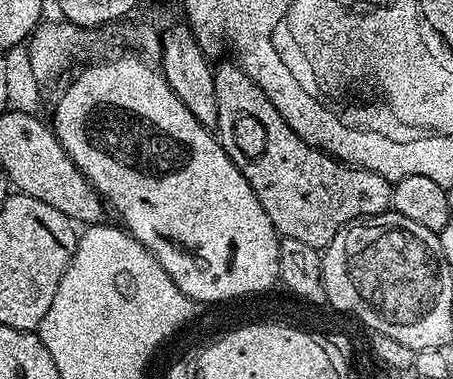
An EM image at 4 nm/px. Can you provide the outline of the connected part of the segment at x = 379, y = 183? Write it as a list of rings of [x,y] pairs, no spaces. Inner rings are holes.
[[[216,64],[214,68],[214,95],[218,97],[218,122],[214,132],[220,145],[226,150],[228,157],[238,166],[242,178],[250,182],[250,190],[262,202],[262,210],[266,210],[266,218],[276,227],[283,238],[298,238],[298,242],[306,242],[306,246],[325,249],[329,242],[353,220],[363,220],[365,216],[377,216],[389,211],[392,207],[393,181],[382,178],[382,174],[374,174],[354,164],[346,164],[335,156],[306,143],[278,114],[274,102],[266,98],[257,84],[243,72],[239,64]]]

